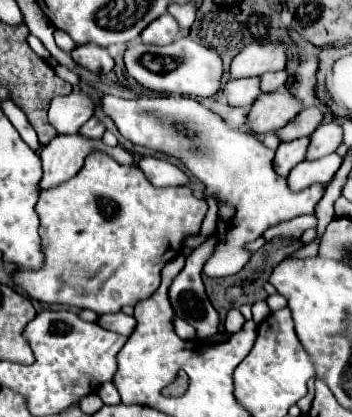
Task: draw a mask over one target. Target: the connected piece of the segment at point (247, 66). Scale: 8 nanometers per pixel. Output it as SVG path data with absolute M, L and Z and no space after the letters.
M250 43L232 61L230 77L260 77L286 67L286 43Z

